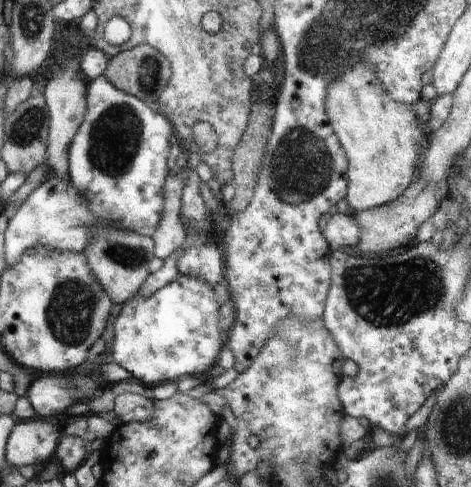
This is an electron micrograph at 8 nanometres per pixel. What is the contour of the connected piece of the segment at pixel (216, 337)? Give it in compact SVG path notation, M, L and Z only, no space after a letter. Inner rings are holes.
M179 273L176 279L163 285L154 295L147 298L136 295L122 306L122 312L114 321L114 344L110 361L120 364L145 388L200 375L218 363L219 353L226 346L227 333L218 326L218 310L221 305L216 300L213 287L202 278Z

